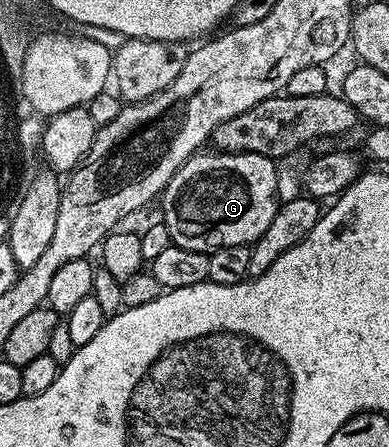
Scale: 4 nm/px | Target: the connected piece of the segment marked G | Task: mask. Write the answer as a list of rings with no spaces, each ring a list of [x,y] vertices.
[[[199,150],[176,170],[176,174],[168,182],[162,192],[161,223],[166,225],[171,244],[184,246],[184,250],[197,252],[215,252],[228,246],[253,246],[272,226],[272,218],[276,218],[280,197],[278,197],[278,172],[275,161],[269,156],[252,154],[251,152],[219,152],[217,150]]]

